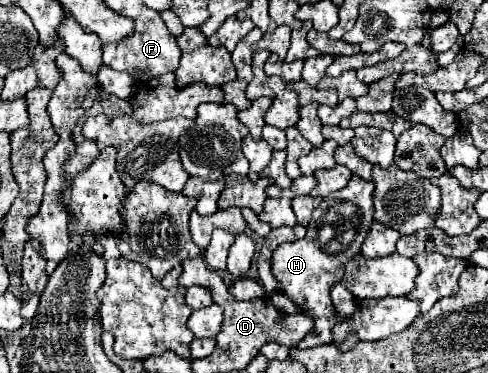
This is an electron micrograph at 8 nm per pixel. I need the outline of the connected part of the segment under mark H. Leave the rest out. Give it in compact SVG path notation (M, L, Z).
M353 175L341 191L327 195L313 211L307 235L303 239L285 243L273 253L273 273L281 285L281 291L295 303L303 305L315 321L313 331L299 343L301 349L333 343L331 327L339 321L347 321L347 317L341 319L335 315L329 299L329 287L341 281L345 263L359 253L363 239L369 233L369 227L373 223L373 189L375 187L371 181L363 181L359 175Z

